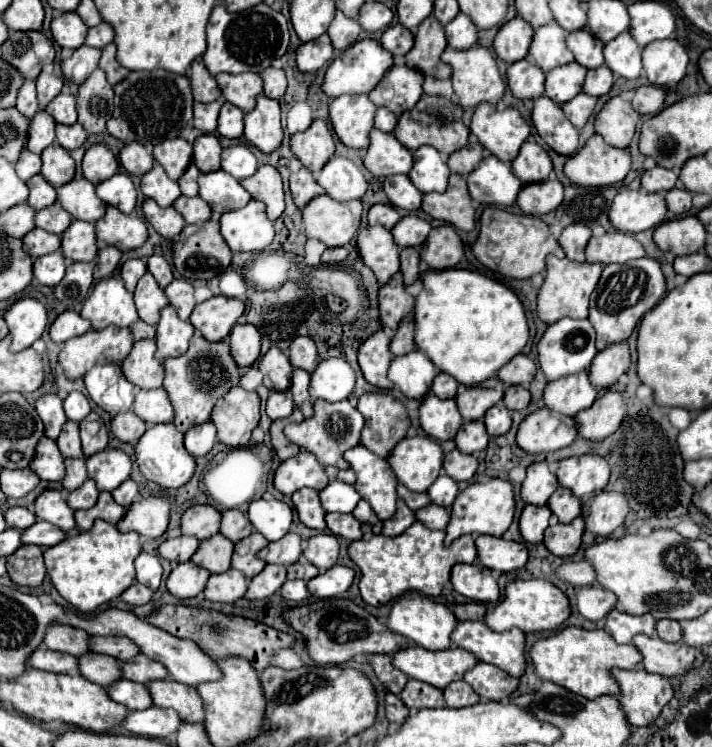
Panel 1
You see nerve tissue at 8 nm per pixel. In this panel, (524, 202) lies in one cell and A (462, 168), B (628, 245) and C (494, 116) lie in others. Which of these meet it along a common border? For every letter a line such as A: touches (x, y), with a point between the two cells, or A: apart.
A: apart
B: apart
C: apart

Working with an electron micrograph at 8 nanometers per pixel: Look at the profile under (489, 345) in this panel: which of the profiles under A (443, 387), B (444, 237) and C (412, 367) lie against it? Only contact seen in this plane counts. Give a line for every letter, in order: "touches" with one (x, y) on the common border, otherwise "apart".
A: touches (450, 375)
B: touches (442, 269)
C: touches (428, 358)

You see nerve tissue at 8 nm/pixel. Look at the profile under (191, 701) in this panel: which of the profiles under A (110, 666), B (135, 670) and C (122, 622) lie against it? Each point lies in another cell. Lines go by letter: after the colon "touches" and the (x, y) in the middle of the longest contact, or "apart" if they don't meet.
A: apart
B: touches (157, 679)
C: touches (181, 682)

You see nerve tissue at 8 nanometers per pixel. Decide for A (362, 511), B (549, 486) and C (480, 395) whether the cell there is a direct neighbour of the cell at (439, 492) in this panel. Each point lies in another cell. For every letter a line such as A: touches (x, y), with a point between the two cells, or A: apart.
A: apart
B: apart
C: apart

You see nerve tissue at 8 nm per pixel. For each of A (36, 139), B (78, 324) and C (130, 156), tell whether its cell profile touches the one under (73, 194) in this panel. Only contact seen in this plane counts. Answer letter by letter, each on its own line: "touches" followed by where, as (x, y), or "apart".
A: apart
B: apart
C: apart

